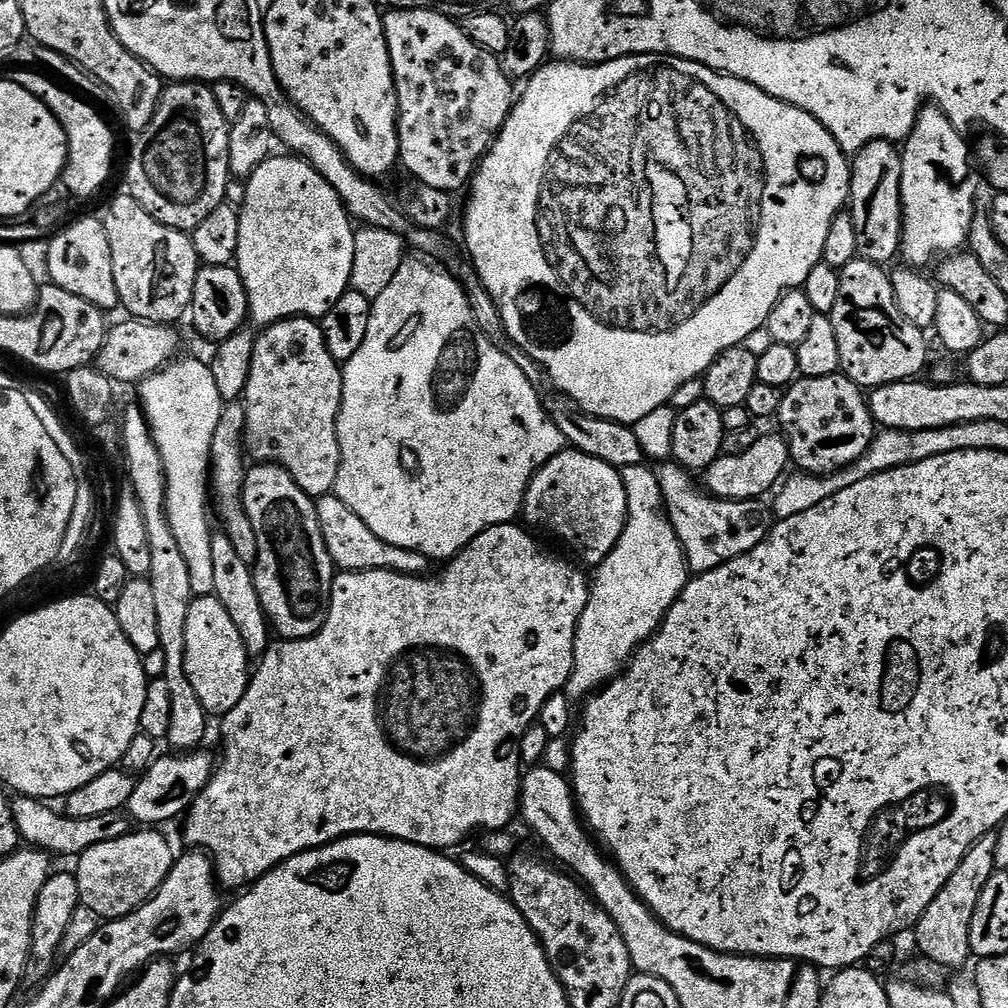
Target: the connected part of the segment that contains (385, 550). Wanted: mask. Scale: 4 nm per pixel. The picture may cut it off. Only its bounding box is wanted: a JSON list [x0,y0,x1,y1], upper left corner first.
[316,494,430,576]

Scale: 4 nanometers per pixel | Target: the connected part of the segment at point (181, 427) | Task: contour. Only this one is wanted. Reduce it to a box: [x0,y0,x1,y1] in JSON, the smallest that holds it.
[138,358,226,596]

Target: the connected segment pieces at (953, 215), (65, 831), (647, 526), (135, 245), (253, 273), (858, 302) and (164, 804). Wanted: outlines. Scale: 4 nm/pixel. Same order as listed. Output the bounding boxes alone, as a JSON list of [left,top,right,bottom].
[[900,102,982,269],[12,796,130,858],[570,464,690,690],[102,194,201,325],[234,154,354,330],[830,259,928,390],[127,750,214,826]]

